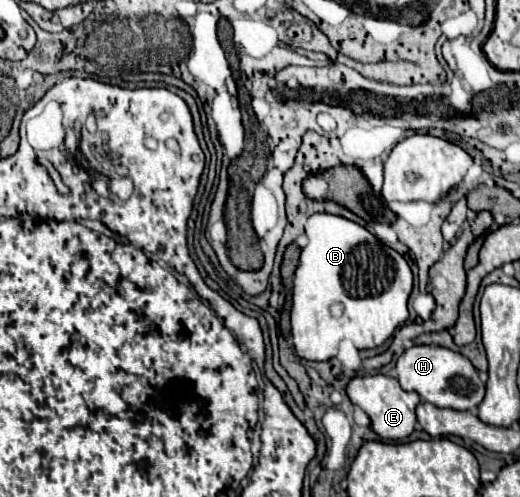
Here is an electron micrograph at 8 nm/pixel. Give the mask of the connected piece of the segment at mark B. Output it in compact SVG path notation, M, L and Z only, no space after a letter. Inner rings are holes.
M326 212L314 214L306 222L308 244L300 252L300 262L293 281L292 308L290 311L291 335L296 354L304 360L330 360L338 354L342 340L352 340L358 350L376 348L384 344L396 328L408 320L408 296L412 292L412 270L408 262L392 248L382 244L364 226L350 222L342 216L330 216ZM342 302L344 312L340 318L330 314L330 304Z

